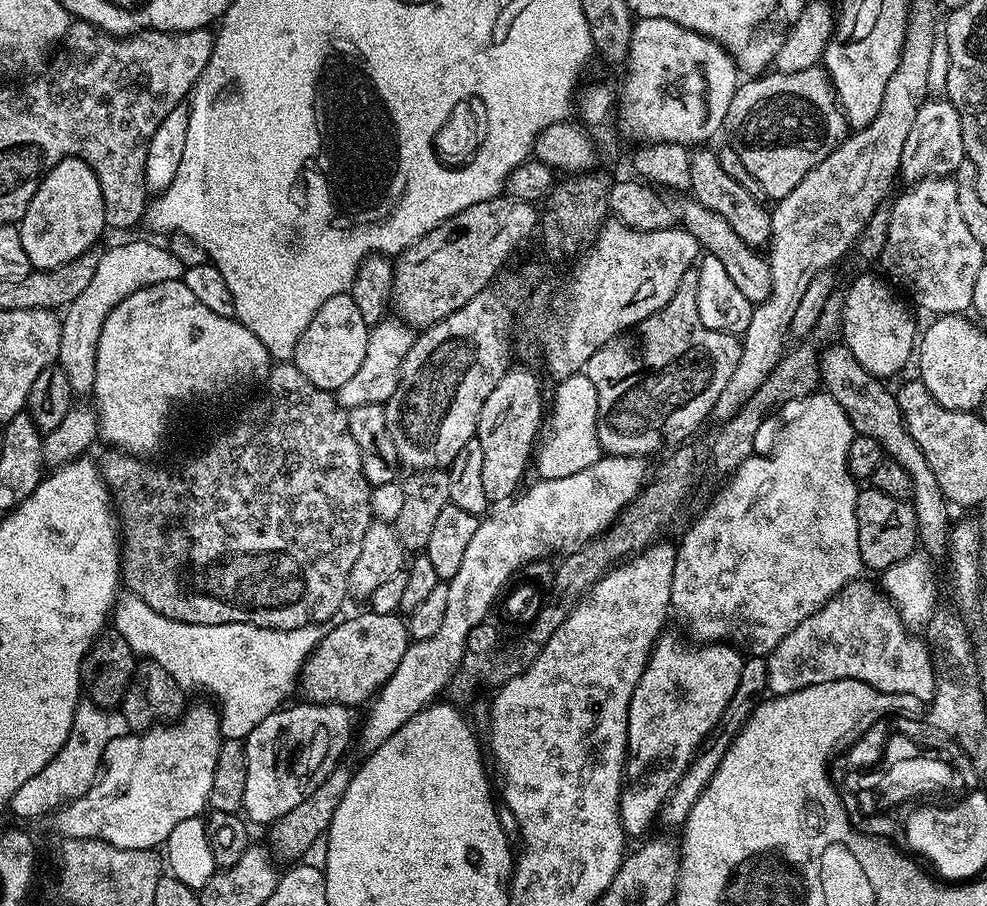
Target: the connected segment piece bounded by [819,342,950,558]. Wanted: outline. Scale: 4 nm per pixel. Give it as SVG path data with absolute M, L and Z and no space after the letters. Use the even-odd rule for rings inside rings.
M843 342L829 343L819 353L819 358L823 391L829 392L842 406L842 410L846 410L853 433L876 439L882 446L885 457L898 462L898 466L902 466L910 474L912 483L910 503L916 515L919 547L929 557L942 556L947 549L950 535L950 519L948 520L950 505L942 494L942 486L938 486L938 478L934 478L934 470L930 470L926 458L922 458L922 450L918 450L918 444L914 442L914 438L910 438L906 430L893 389L891 387L888 389L884 385L887 383L881 377L868 373Z

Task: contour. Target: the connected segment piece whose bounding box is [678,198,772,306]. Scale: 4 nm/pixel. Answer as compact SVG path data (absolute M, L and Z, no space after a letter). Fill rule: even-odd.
M684 198L680 208L678 204L679 223L700 243L701 249L707 255L718 258L722 262L722 267L726 269L726 274L730 274L730 282L738 286L738 290L753 306L766 302L770 298L770 266L763 251L752 248L742 238L738 238L738 233L730 227L730 222L722 218L714 210L706 210L698 201L691 198Z

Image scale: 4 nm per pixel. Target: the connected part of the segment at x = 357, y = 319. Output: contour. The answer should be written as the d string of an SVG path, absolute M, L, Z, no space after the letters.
M348 292L338 294L330 298L330 302L322 302L318 314L310 318L310 326L306 326L306 330L302 330L302 338L298 338L298 346L294 350L291 363L296 364L298 370L302 370L302 374L306 374L310 382L314 382L314 386L334 394L358 371L358 366L362 366L362 358L366 358L369 327L366 322L362 322L362 314L358 311L358 306L354 306L352 295Z

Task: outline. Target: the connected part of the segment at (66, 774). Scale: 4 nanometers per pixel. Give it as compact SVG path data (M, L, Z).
M91 702L77 704L74 722L70 726L70 734L66 738L62 750L58 750L58 754L54 754L52 761L38 774L34 774L34 778L26 778L26 782L22 782L22 786L18 786L18 790L12 795L11 815L16 815L20 820L36 820L39 816L44 818L53 810L64 804L69 804L71 800L76 800L82 794L86 794L86 790L92 788L92 781L100 774L104 747L114 738L127 736L129 732L130 729L123 711L100 708Z

